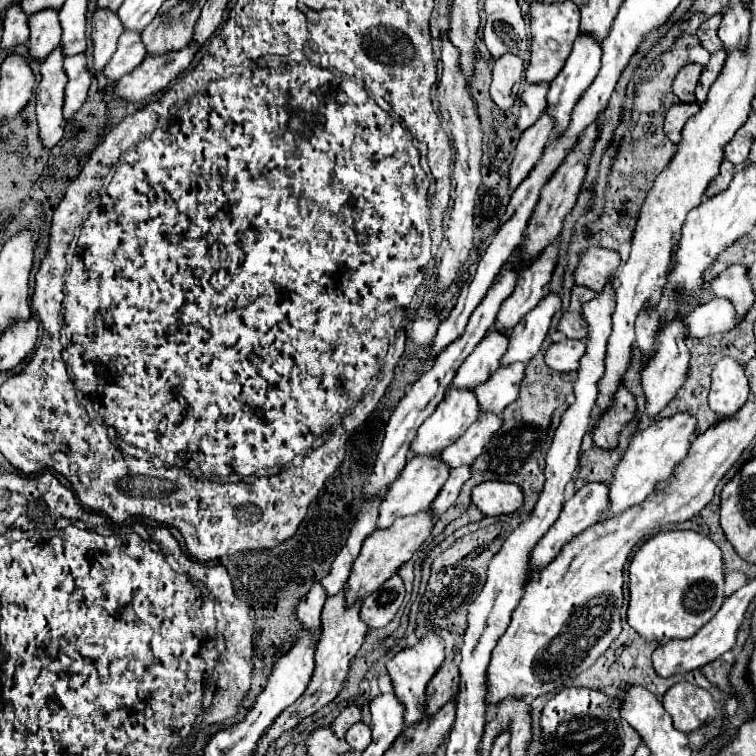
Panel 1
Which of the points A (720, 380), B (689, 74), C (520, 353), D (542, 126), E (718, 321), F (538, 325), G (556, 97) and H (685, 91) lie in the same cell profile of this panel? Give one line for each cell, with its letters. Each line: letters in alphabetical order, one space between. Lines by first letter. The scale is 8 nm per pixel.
A
B H
C F
D
E
G

